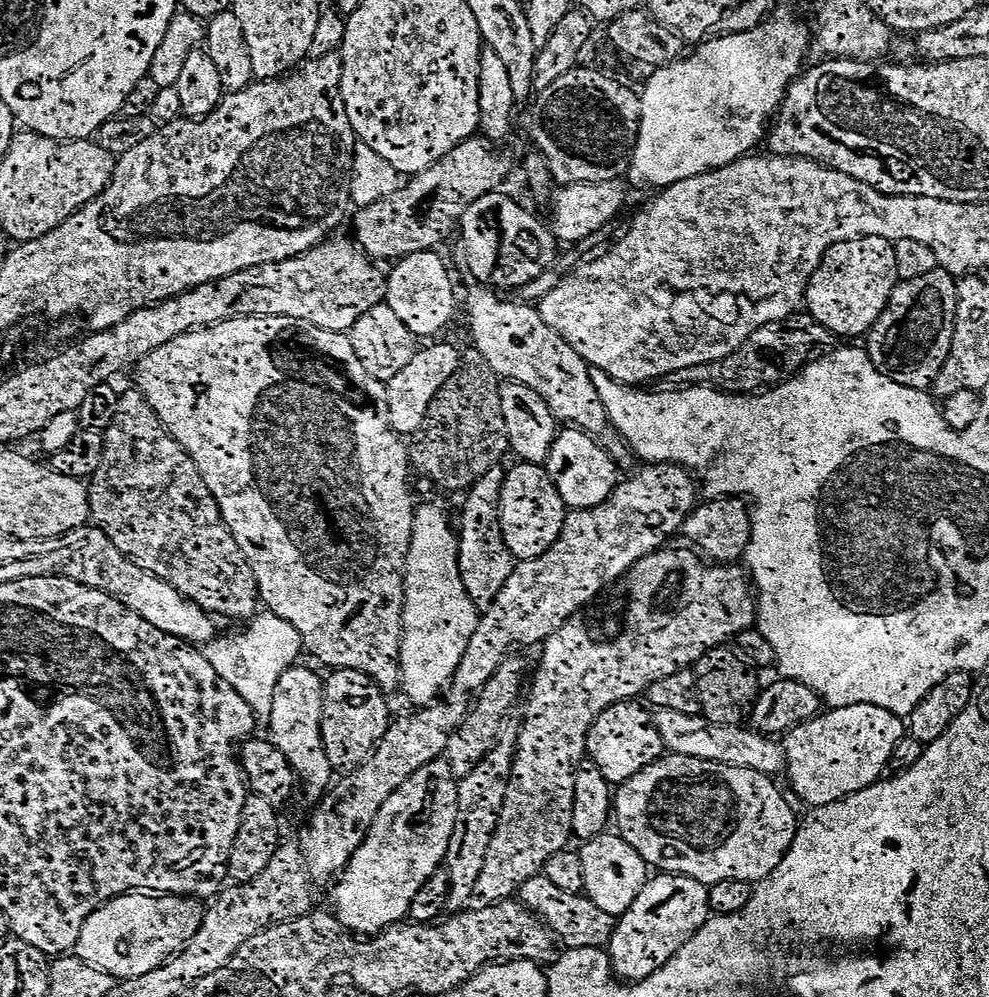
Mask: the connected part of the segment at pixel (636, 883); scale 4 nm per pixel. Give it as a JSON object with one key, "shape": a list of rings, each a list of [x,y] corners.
{"shape":[[[601,834],[579,849],[579,858],[584,863],[584,892],[589,900],[606,910],[606,914],[617,918],[634,906],[634,898],[642,894],[642,886],[650,878],[650,865],[641,849],[630,846],[618,834]]]}

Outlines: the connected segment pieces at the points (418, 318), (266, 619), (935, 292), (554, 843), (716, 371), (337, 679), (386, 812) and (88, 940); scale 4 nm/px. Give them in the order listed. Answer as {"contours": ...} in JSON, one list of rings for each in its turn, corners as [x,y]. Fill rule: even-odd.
{"contours":[[[[431,250],[420,253],[410,253],[404,259],[395,261],[392,274],[386,283],[386,303],[402,322],[417,338],[432,336],[435,332],[440,332],[452,320],[452,315],[456,312],[456,292],[452,289],[452,276],[448,273],[448,268],[444,265],[444,260],[438,254],[439,251]]],[[[267,610],[257,613],[246,628],[246,638],[240,638],[242,644],[242,664],[236,664],[236,672],[224,672],[230,686],[242,699],[250,705],[256,715],[257,725],[266,730],[271,722],[275,688],[285,671],[293,667],[306,646],[306,638],[285,619],[278,618],[273,612]],[[240,668],[240,670],[238,670]]],[[[936,270],[897,287],[887,311],[880,316],[875,326],[876,352],[871,353],[874,366],[886,378],[890,378],[890,382],[917,390],[933,387],[954,346],[956,285],[957,281],[947,271]]],[[[514,756],[512,766],[512,777],[509,780],[506,796],[506,805],[503,806],[502,822],[497,824],[495,834],[491,839],[489,850],[484,860],[482,872],[478,876],[477,881],[474,883],[472,894],[466,900],[466,912],[470,914],[478,914],[485,908],[490,908],[495,904],[503,903],[511,899],[530,878],[541,875],[545,869],[546,864],[549,862],[556,853],[560,853],[569,847],[570,838],[573,839],[573,820],[574,820],[574,797],[577,794],[577,778],[583,767],[583,763],[578,760],[564,760],[564,756]]],[[[774,326],[763,328],[751,336],[746,346],[737,353],[736,358],[712,360],[710,363],[703,363],[702,366],[686,367],[684,370],[664,375],[662,379],[656,382],[656,388],[659,388],[664,394],[676,394],[678,392],[686,394],[689,393],[691,388],[711,387],[724,394],[751,395],[765,386],[777,385],[780,380],[777,376],[781,374],[782,370],[778,366],[774,367],[772,361],[764,360],[761,350],[775,350],[777,356],[784,360],[789,356],[789,350],[796,354],[800,348],[806,348],[810,344],[809,338],[802,330],[796,330],[784,336],[778,331],[780,330]]],[[[353,667],[344,668],[332,677],[327,677],[323,685],[324,717],[320,726],[321,738],[329,745],[336,743],[339,737],[346,743],[340,750],[340,759],[336,762],[338,767],[348,768],[344,770],[355,769],[372,755],[390,723],[388,700],[384,697],[383,690],[368,677],[371,675],[367,671]]],[[[444,758],[422,766],[418,774],[402,782],[402,786],[398,786],[394,794],[390,794],[388,801],[378,810],[361,848],[353,854],[351,867],[353,869],[364,868],[360,876],[351,877],[355,888],[350,890],[350,898],[343,906],[338,905],[334,908],[334,916],[340,920],[345,930],[352,934],[362,932],[362,936],[367,938],[392,924],[403,921],[409,915],[415,895],[426,886],[427,880],[445,863],[450,841],[458,828],[461,807],[460,785],[456,777],[452,775],[452,765]]],[[[138,893],[114,898],[86,919],[74,955],[117,981],[140,978],[183,951],[199,933],[206,911],[200,904],[196,898],[151,899]]]]}

